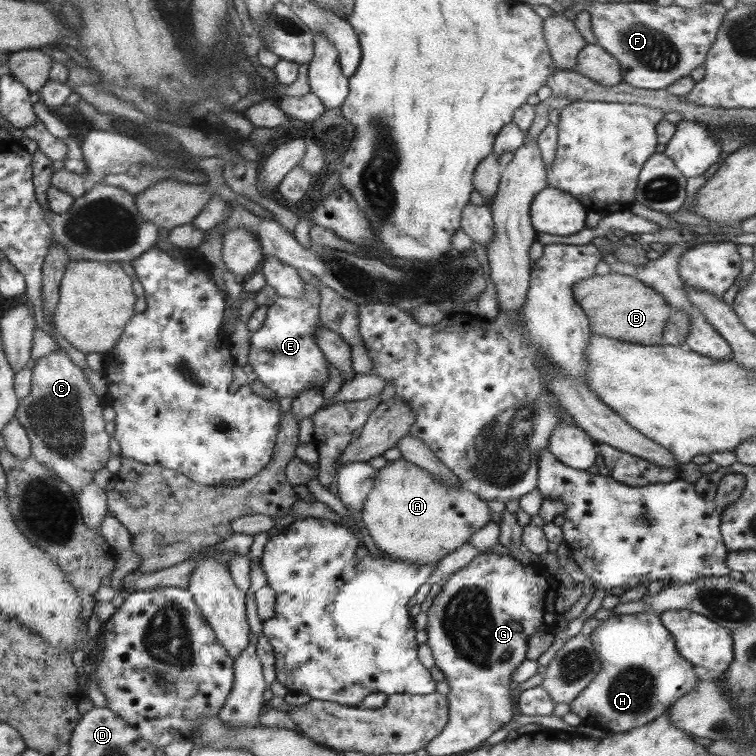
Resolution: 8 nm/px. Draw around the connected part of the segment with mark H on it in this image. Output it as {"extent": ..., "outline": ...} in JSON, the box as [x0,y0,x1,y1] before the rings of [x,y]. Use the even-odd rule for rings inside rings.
{"extent":[569,610,699,734],"outline":[[[649,610],[634,614],[612,613],[600,621],[589,637],[599,660],[599,673],[569,704],[570,712],[578,716],[584,725],[597,726],[610,734],[631,731],[663,715],[677,699],[693,691],[697,685],[699,679],[693,672],[694,667],[677,653],[673,637],[661,624],[659,615]]]}

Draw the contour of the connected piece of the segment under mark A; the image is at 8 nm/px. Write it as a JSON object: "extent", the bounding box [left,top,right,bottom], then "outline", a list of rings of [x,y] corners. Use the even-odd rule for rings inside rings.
{"extent":[359,457,491,565],"outline":[[[400,457],[387,461],[382,468],[376,470],[373,486],[364,498],[359,516],[379,550],[389,557],[424,565],[436,564],[445,555],[461,546],[476,530],[489,522],[489,513],[491,511],[486,502],[477,495],[465,490],[459,484],[452,489],[419,465]]]}

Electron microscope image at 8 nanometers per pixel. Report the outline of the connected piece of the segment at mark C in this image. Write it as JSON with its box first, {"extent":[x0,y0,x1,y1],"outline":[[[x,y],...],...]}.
{"extent":[14,347,111,497],"outline":[[[60,347],[39,357],[31,369],[29,392],[18,400],[19,404],[15,409],[14,418],[23,427],[30,440],[30,455],[33,455],[41,466],[53,471],[54,475],[69,486],[77,497],[78,490],[92,482],[94,472],[103,468],[111,456],[108,448],[111,433],[102,415],[103,405],[101,400],[93,394],[83,371],[73,364],[65,350]]]}

